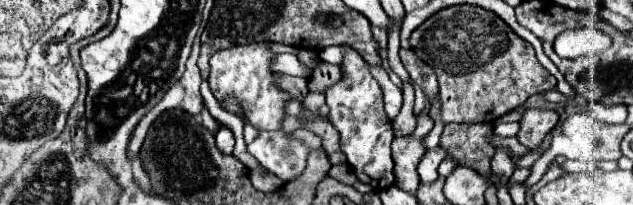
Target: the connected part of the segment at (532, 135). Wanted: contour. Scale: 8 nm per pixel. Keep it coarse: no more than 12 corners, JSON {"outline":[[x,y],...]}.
{"outline":[[525,110],[517,140],[527,148],[541,144],[559,122],[555,110]]}

